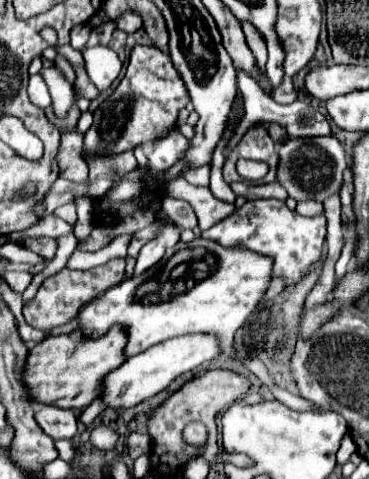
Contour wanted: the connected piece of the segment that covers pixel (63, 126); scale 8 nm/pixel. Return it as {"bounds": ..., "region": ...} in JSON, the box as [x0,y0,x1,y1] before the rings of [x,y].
{"bounds":[45,86,81,133],"region":[[[73,86],[73,91],[75,93],[75,101],[73,102],[73,107],[71,107],[71,111],[67,113],[67,117],[65,119],[57,119],[55,115],[53,115],[53,109],[51,107],[47,107],[47,111],[45,111],[45,115],[47,115],[47,119],[63,133],[63,131],[75,131],[75,120],[76,114],[81,114],[79,108],[77,107],[77,100],[79,99],[77,90],[75,86]]]}

